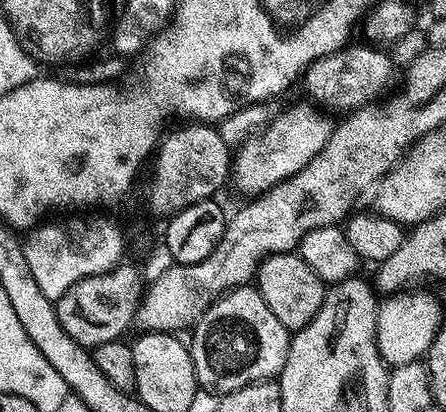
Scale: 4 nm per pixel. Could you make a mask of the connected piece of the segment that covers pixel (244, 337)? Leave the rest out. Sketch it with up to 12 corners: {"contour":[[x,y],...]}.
{"contour":[[256,287],[232,289],[192,326],[198,386],[276,378],[290,330]]}

